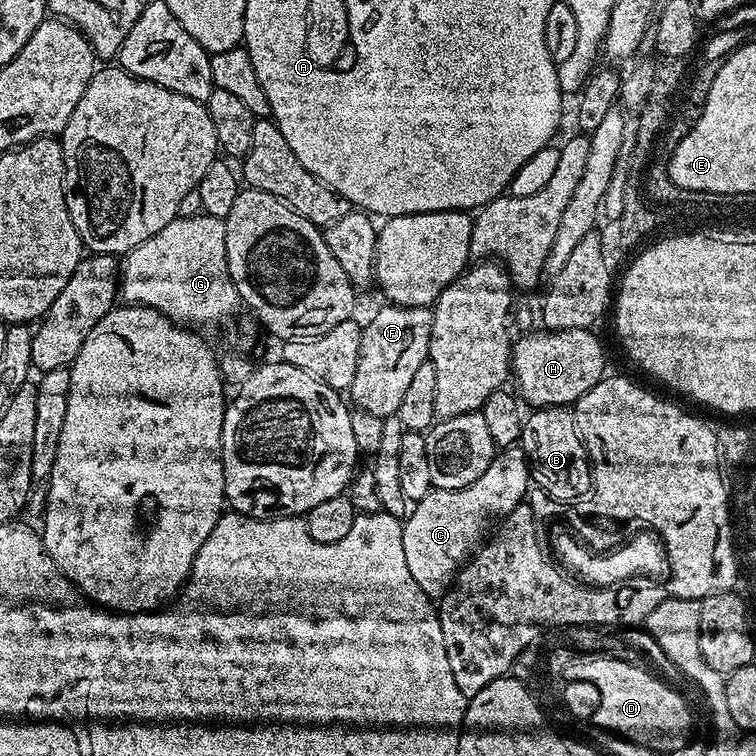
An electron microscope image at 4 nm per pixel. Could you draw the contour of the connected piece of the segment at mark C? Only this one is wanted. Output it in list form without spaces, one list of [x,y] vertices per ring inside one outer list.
[[[513,446],[497,451],[478,482],[458,490],[433,488],[426,498],[415,501],[403,521],[402,550],[406,550],[406,570],[427,596],[439,598],[448,593],[457,572],[468,563],[489,529],[525,503],[528,488],[528,460],[521,448]]]

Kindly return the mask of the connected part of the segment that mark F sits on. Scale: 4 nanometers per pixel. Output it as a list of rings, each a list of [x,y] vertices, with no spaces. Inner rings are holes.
[[[391,302],[383,306],[369,318],[368,325],[363,325],[358,370],[354,370],[350,395],[359,411],[385,417],[395,416],[418,366],[428,359],[432,308],[403,308]]]

